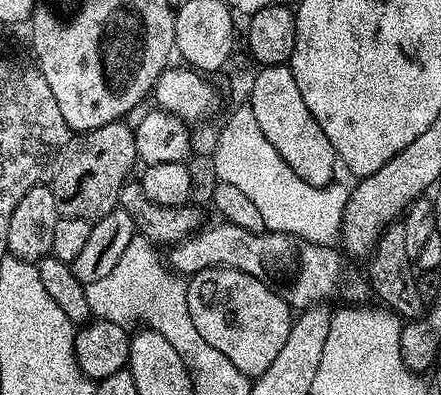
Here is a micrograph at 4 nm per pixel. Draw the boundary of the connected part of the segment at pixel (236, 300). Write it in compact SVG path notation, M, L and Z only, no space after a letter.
M212 266L192 275L187 282L187 304L199 336L223 352L239 372L250 376L262 374L279 356L294 320L291 307L274 287L230 266Z

